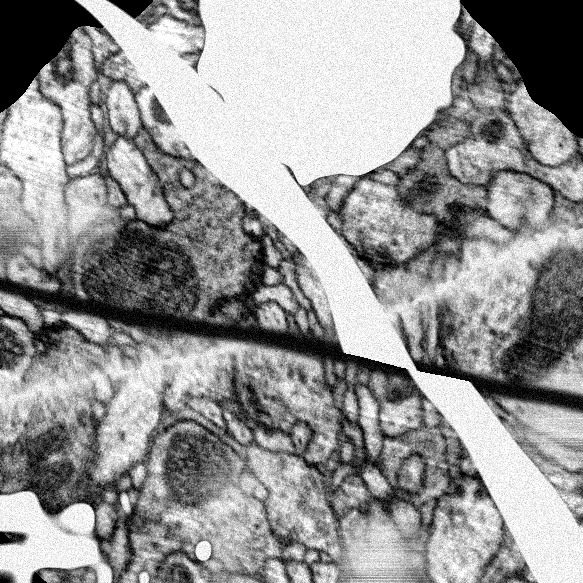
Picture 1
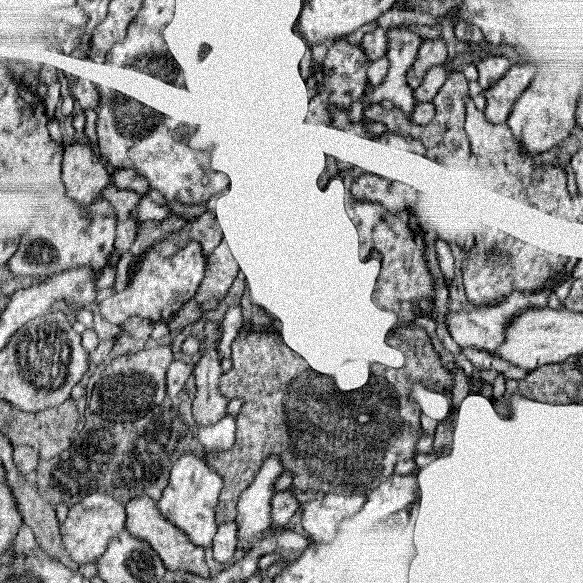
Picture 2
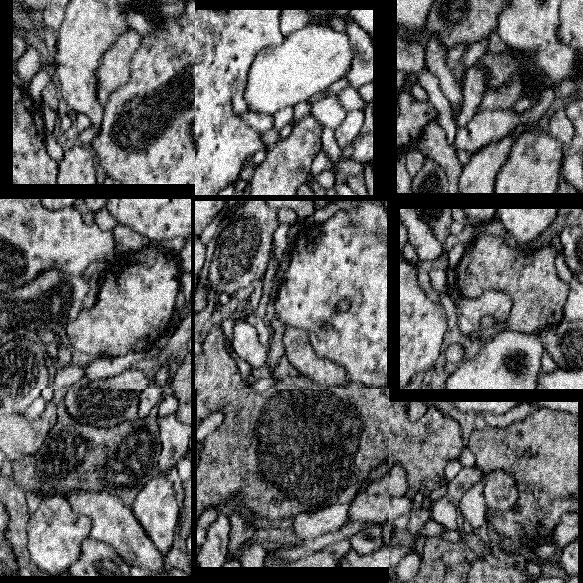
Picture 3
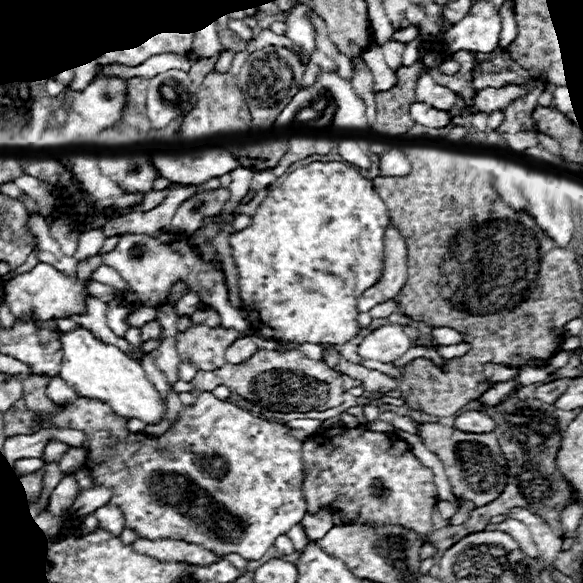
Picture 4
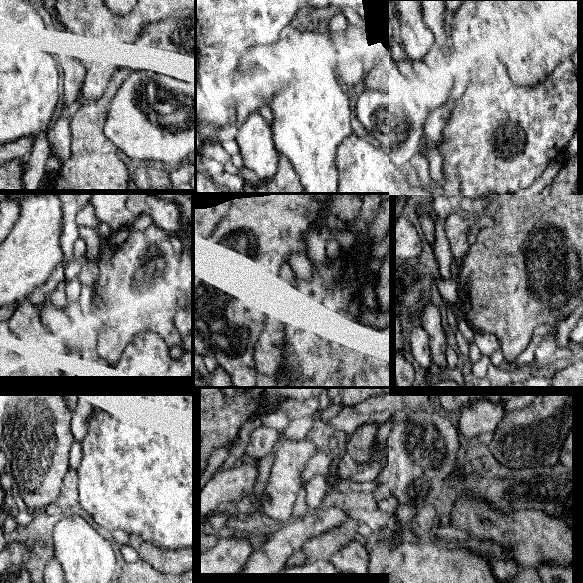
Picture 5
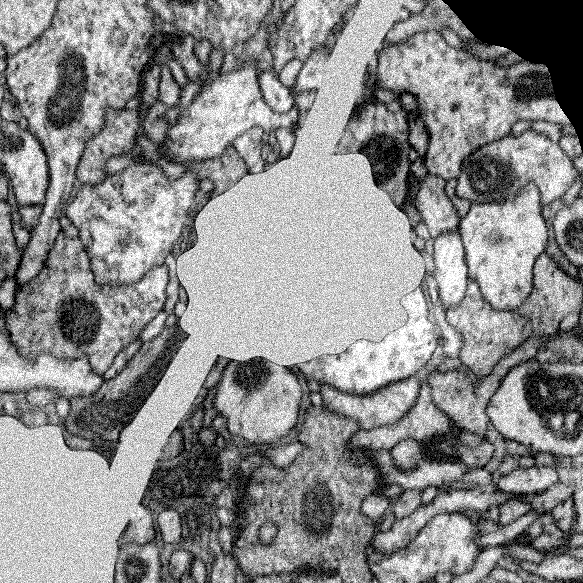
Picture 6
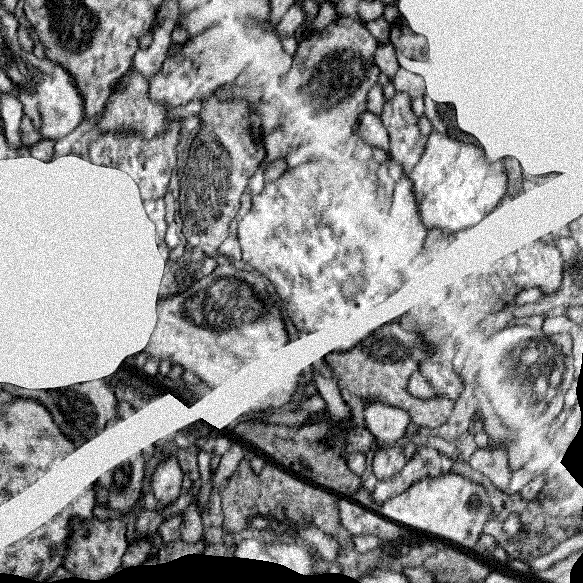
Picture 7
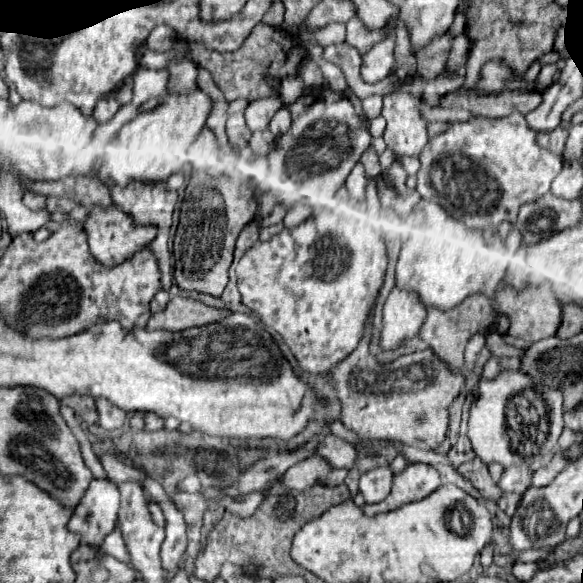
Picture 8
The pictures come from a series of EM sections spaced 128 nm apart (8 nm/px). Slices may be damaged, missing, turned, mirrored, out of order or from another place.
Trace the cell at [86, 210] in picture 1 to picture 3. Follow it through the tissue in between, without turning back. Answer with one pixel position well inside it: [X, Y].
[310, 526]

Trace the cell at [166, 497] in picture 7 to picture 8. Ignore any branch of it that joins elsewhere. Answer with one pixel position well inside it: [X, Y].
[143, 537]

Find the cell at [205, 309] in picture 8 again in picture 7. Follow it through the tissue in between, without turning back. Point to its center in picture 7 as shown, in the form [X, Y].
[175, 277]

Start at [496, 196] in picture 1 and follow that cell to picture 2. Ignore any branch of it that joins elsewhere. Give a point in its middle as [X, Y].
[84, 178]

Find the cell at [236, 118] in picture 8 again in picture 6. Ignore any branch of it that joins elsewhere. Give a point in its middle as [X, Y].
[249, 146]

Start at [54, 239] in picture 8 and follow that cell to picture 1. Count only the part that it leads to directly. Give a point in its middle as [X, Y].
[371, 218]

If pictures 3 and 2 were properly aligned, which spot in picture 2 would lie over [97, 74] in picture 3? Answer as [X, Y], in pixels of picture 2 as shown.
[104, 42]

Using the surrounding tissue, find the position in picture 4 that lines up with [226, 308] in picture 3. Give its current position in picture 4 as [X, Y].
[355, 383]

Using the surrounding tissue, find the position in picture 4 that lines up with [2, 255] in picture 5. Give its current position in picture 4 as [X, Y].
[124, 416]

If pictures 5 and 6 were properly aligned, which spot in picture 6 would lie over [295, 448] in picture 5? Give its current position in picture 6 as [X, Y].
[437, 525]

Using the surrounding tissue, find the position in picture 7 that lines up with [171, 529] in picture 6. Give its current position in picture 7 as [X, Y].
[155, 457]

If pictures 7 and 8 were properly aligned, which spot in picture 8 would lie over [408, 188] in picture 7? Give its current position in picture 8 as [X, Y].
[412, 251]

